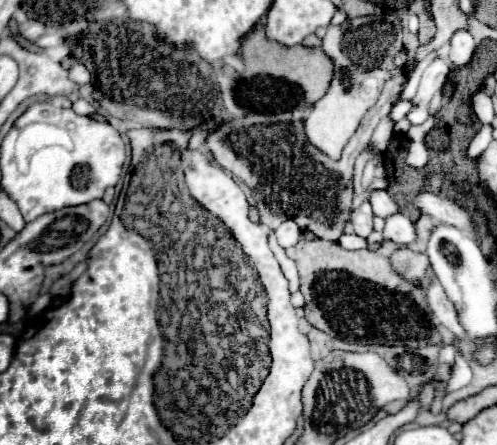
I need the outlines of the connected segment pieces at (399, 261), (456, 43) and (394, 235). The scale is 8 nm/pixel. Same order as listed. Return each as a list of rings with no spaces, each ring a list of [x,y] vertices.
[[[399,249],[391,257],[393,267],[399,275],[403,275],[409,281],[417,281],[425,285],[425,269],[427,269],[427,255],[425,253],[413,253],[411,249]]]
[[[459,29],[451,39],[450,61],[453,69],[461,69],[463,65],[467,65],[473,59],[475,49],[477,45],[473,37],[465,29]]]
[[[397,213],[397,215],[393,215],[385,221],[383,239],[389,239],[389,241],[395,241],[401,247],[407,247],[407,245],[415,243],[415,239],[417,239],[415,225],[403,213]]]

